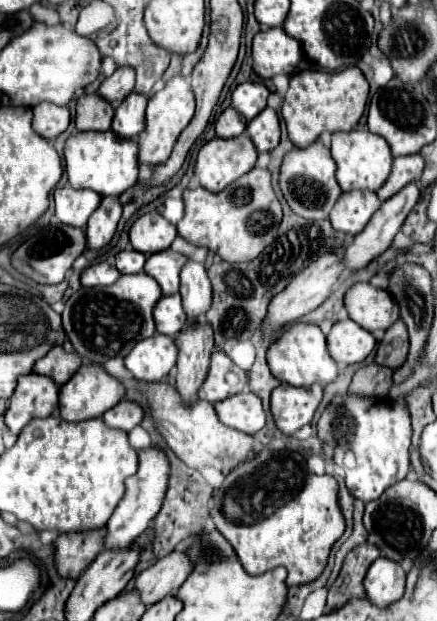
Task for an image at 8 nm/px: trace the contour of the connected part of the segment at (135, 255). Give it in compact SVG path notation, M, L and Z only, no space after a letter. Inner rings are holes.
M123 249L115 255L115 267L119 273L131 275L131 273L141 273L145 265L145 255L135 251L135 249Z

